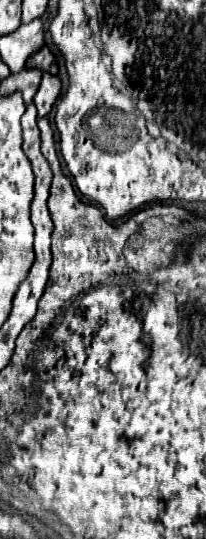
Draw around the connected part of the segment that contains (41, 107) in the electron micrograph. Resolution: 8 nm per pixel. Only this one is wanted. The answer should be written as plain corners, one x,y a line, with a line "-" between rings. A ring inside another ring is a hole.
52,74
42,76
42,84
40,84
40,88
34,96
38,116
46,116
52,110
52,104
60,96
60,90
62,90
62,82
60,82
58,76
52,76

